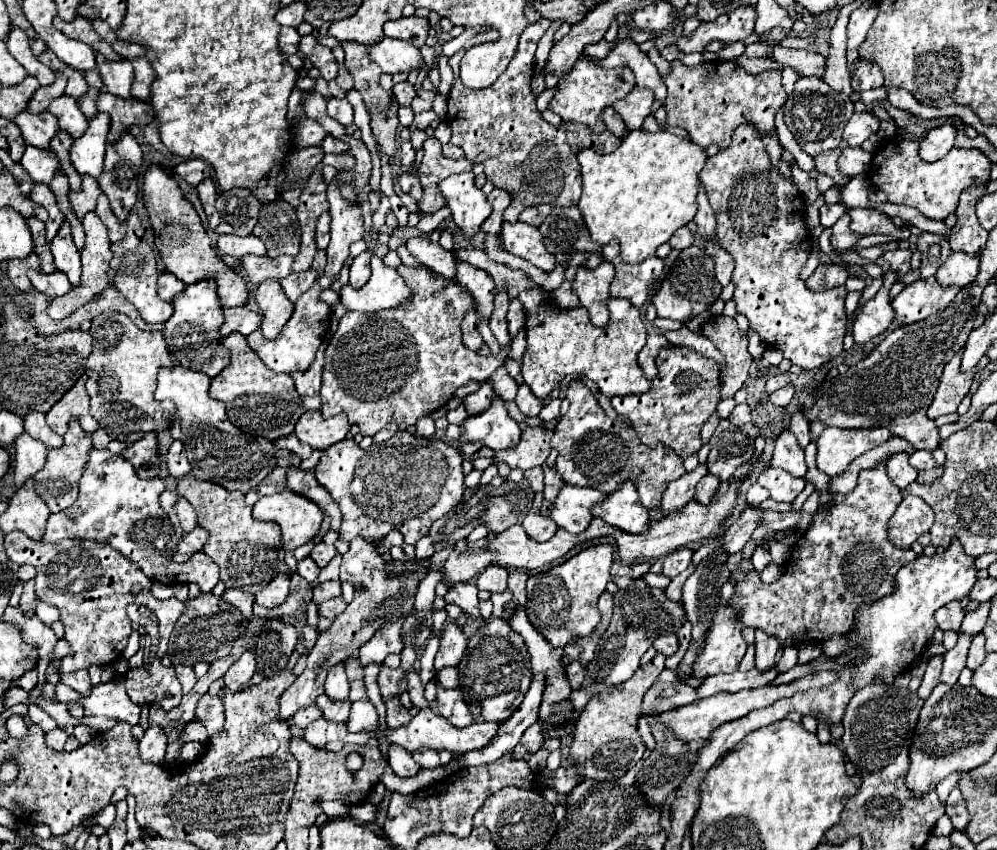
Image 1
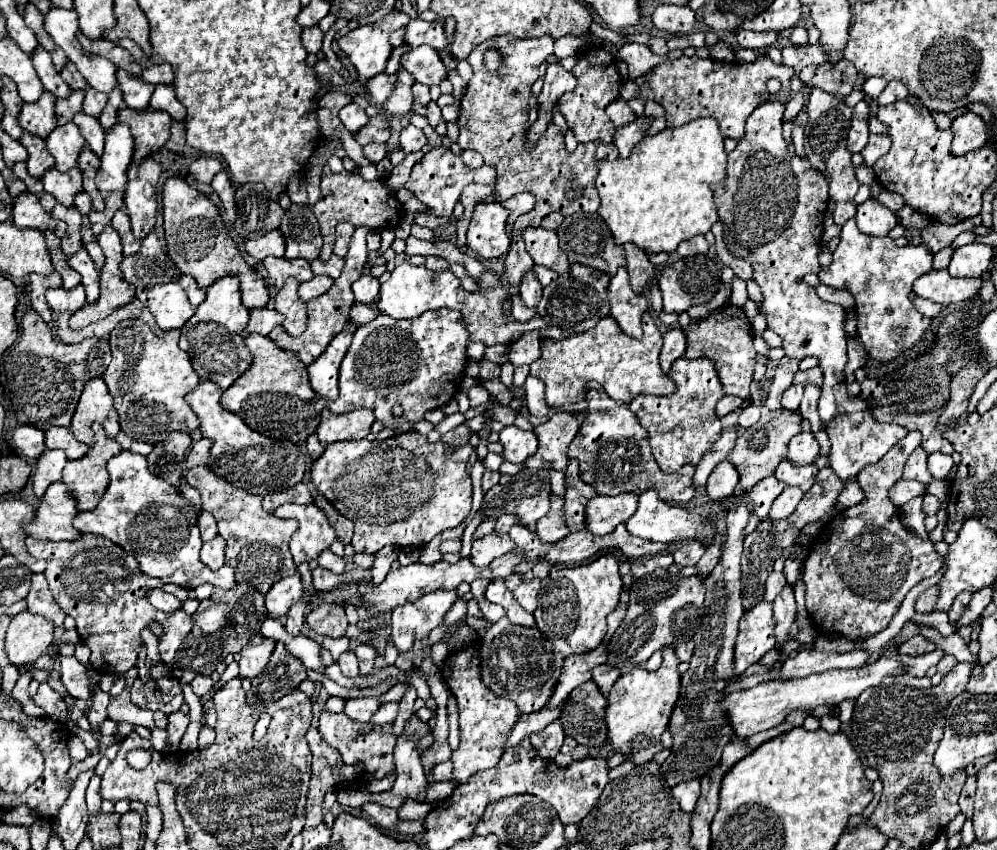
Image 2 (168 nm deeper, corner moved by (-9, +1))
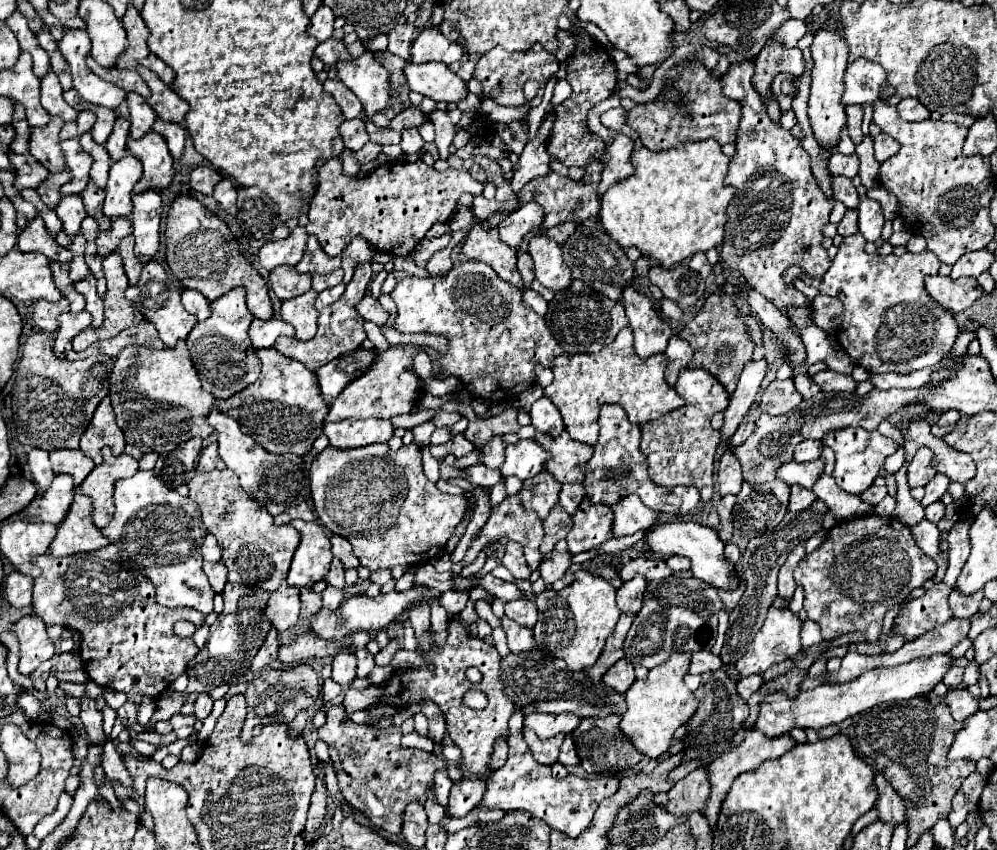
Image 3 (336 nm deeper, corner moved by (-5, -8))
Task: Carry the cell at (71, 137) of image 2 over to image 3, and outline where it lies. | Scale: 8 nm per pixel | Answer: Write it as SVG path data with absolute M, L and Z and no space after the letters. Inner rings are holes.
M77 139L61 141L61 149L63 149L65 165L73 173L73 179L61 187L61 195L71 195L71 193L79 195L89 181L89 167L91 167L93 159L87 151L81 149Z

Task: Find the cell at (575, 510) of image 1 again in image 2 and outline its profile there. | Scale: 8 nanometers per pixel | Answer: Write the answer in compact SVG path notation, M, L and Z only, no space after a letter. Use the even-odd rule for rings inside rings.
M625 492L619 496L597 496L587 504L587 530L599 536L611 534L619 524L625 524L635 514L639 504L637 494Z

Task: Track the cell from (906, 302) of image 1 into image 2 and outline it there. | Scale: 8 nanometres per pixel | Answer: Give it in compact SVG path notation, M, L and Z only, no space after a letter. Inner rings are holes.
M931 270L913 284L913 292L917 296L939 302L943 306L965 302L973 298L979 288L981 278L955 278L947 270Z

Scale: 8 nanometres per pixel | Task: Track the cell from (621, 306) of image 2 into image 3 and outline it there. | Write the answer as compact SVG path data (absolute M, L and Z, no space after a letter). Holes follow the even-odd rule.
M627 285L623 287L621 303L625 307L629 327L633 329L637 355L645 359L653 353L663 353L671 337L671 327L653 309L653 301Z

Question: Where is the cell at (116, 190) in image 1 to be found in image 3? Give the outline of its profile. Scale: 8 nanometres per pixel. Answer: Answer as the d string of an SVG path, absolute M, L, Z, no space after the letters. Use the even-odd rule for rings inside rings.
M157 191L133 193L133 237L135 237L135 255L141 263L153 259L159 249L159 223L161 223L161 197Z

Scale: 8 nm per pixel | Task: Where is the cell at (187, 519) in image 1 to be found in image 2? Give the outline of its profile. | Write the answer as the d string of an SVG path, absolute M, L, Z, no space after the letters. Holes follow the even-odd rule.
M203 510L203 512L199 514L199 530L201 530L203 542L209 542L209 540L213 540L213 538L219 534L217 522L215 522L215 518L213 518L211 512L205 512L205 510Z

